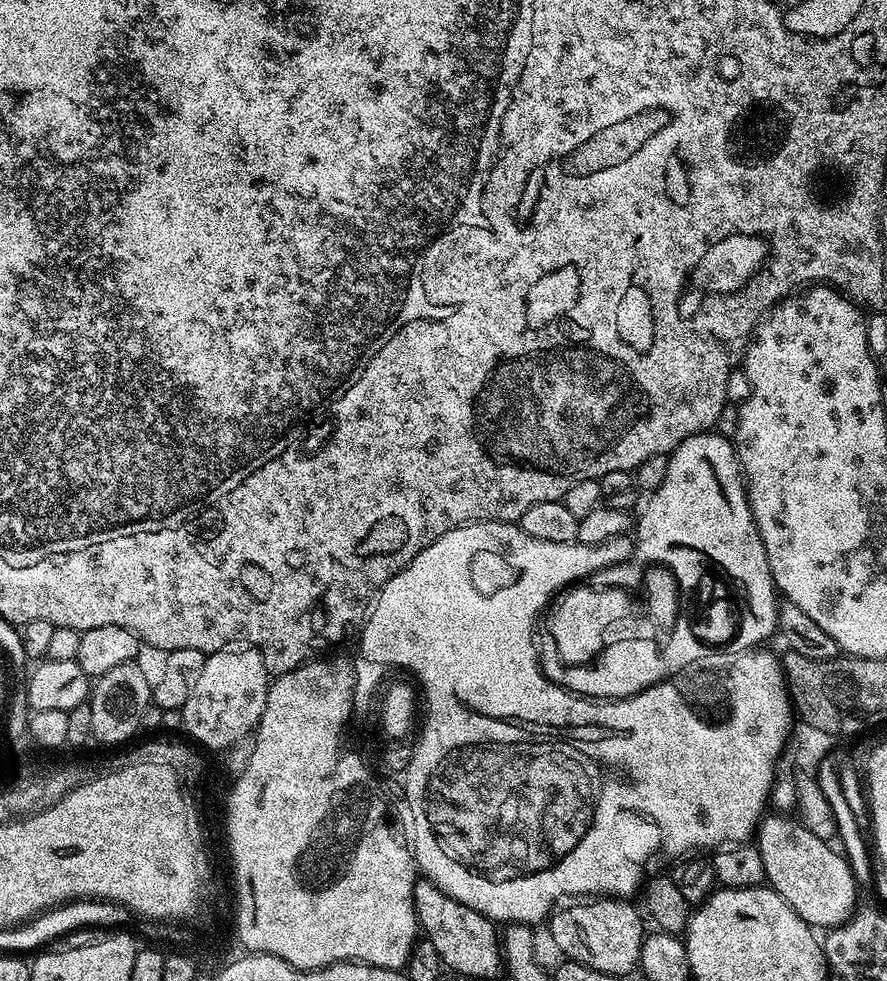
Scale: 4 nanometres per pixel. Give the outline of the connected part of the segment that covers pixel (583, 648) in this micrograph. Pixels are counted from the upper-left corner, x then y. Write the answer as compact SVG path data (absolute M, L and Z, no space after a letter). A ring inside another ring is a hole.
M584 582L559 593L547 613L546 632L553 636L565 665L590 663L632 616L632 600L622 589L591 588L590 585Z

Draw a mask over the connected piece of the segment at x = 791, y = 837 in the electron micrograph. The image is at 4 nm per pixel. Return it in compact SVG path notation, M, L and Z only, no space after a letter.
M788 814L765 815L758 825L758 847L762 854L762 863L766 865L766 881L772 891L777 892L813 929L831 930L852 915L857 907L858 889L847 860L829 841L814 838L814 834L810 834L810 830L806 830L799 819Z

